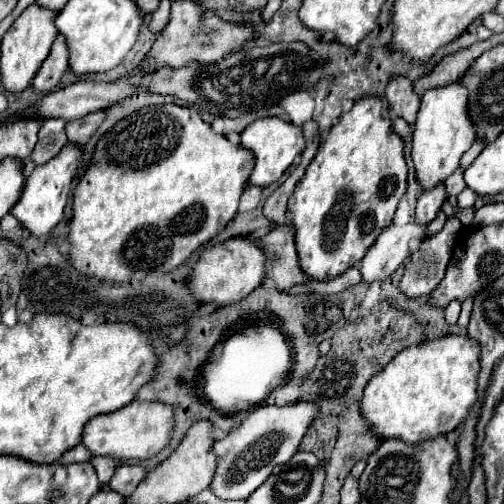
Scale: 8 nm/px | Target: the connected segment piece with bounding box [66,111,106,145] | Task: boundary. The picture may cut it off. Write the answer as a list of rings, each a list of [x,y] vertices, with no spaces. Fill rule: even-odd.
[[[98,111],[98,113],[90,113],[90,115],[82,117],[82,119],[66,123],[68,143],[72,143],[72,145],[84,145],[84,143],[88,143],[88,139],[100,127],[100,123],[104,121],[104,117],[106,117],[106,113]]]

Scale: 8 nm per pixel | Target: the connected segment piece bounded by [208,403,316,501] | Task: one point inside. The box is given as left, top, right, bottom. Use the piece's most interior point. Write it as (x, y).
(270, 433)

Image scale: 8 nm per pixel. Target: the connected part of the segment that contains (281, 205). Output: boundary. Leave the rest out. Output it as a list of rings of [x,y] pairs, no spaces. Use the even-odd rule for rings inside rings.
[[[290,175],[264,203],[264,215],[268,217],[270,223],[274,225],[286,225],[286,203],[288,195],[292,195],[294,185],[302,179],[304,175]]]

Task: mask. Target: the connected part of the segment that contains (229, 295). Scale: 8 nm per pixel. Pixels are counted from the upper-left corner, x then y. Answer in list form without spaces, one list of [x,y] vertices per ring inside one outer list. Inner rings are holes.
[[[234,237],[214,247],[208,247],[192,267],[186,279],[186,287],[198,303],[216,303],[218,307],[238,303],[250,291],[254,291],[266,277],[266,255],[264,251],[246,237]]]

